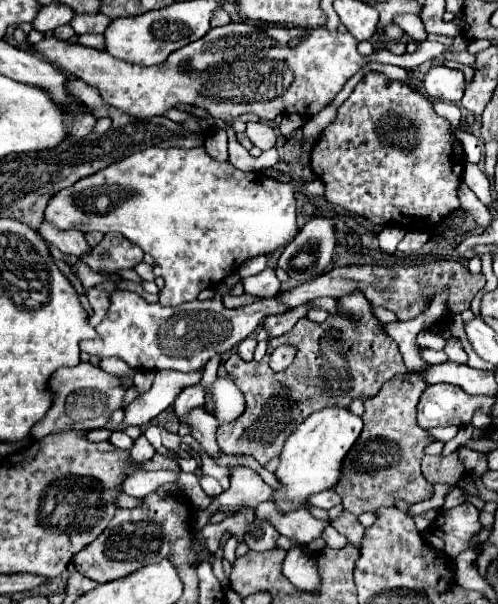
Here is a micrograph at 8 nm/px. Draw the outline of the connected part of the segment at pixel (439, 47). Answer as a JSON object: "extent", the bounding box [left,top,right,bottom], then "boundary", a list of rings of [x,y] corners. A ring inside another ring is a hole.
{"extent":[34,22,446,122],"boundary":[[[230,22],[230,24],[226,24],[226,26],[220,26],[220,28],[212,28],[204,38],[200,38],[200,40],[196,40],[196,42],[192,42],[192,44],[188,44],[188,46],[184,46],[184,48],[180,48],[180,50],[176,50],[176,52],[172,52],[172,56],[168,56],[168,60],[166,62],[162,62],[162,64],[156,64],[156,66],[132,66],[132,64],[128,64],[128,62],[120,62],[118,58],[112,58],[108,52],[98,52],[98,50],[94,50],[94,48],[86,48],[86,46],[82,46],[82,44],[68,44],[68,42],[64,42],[64,40],[56,40],[56,38],[44,38],[42,42],[38,42],[38,44],[34,44],[34,50],[38,52],[38,54],[42,54],[48,62],[52,62],[54,66],[60,66],[60,70],[64,70],[64,72],[68,72],[68,74],[72,74],[72,76],[76,76],[76,78],[80,78],[80,80],[84,80],[84,82],[88,82],[88,84],[92,84],[92,86],[96,86],[98,90],[100,90],[100,96],[102,96],[102,100],[106,102],[106,104],[110,104],[110,106],[114,106],[114,108],[120,108],[120,110],[124,110],[124,112],[128,112],[128,114],[132,114],[132,116],[138,116],[138,118],[150,118],[150,116],[162,116],[162,114],[166,114],[166,110],[170,110],[170,108],[174,108],[176,104],[186,104],[186,106],[198,106],[198,108],[204,108],[204,110],[208,110],[210,112],[210,116],[214,116],[214,118],[220,118],[220,120],[224,120],[224,122],[230,122],[232,118],[236,118],[236,116],[240,116],[240,114],[246,114],[246,112],[254,112],[254,114],[258,114],[262,120],[274,120],[278,114],[280,116],[284,116],[284,114],[300,114],[300,116],[314,116],[314,114],[318,114],[342,88],[344,88],[344,84],[366,64],[366,62],[382,62],[382,64],[394,64],[394,66],[400,66],[400,68],[406,68],[406,70],[412,70],[412,68],[416,68],[416,66],[420,66],[420,64],[424,64],[424,62],[428,62],[428,60],[432,60],[432,58],[440,58],[442,56],[442,52],[446,50],[446,46],[444,44],[440,44],[440,42],[430,42],[430,40],[424,40],[424,42],[418,42],[418,48],[412,52],[412,54],[402,54],[402,56],[396,56],[396,54],[392,54],[392,52],[388,52],[388,50],[380,50],[380,52],[374,52],[374,54],[370,54],[370,56],[360,56],[358,54],[358,50],[356,50],[356,46],[358,46],[358,40],[356,38],[352,38],[352,34],[348,34],[348,32],[330,32],[330,30],[326,30],[326,28],[258,28],[258,26],[252,26],[252,24],[244,24],[244,22],[240,22],[240,24],[234,24],[234,22]]]}

